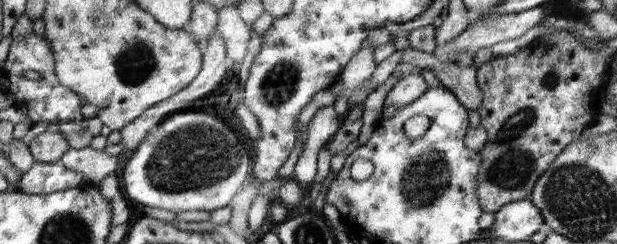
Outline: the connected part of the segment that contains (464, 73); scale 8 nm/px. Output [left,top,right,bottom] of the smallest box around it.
[401,48,483,110]

